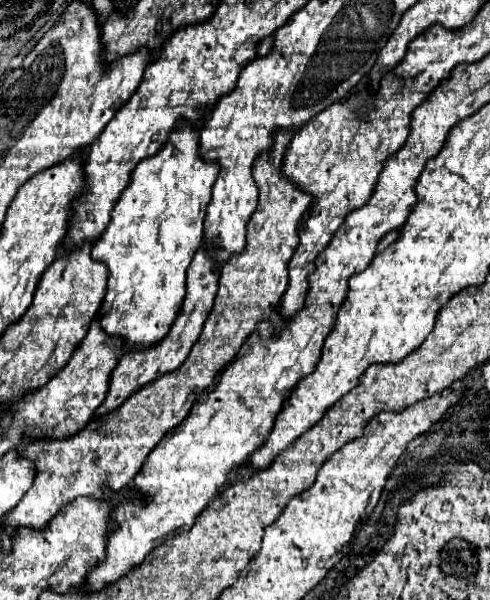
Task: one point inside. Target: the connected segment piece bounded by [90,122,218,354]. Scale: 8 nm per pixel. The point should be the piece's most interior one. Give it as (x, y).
(157, 225)

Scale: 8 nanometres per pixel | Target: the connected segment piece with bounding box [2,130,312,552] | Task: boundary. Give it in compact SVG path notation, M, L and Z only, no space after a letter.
M278 130L274 136L274 146L260 154L254 162L252 178L258 186L258 208L248 222L246 250L222 268L224 274L220 274L220 288L214 308L180 370L146 384L116 412L88 422L86 428L66 440L36 440L30 446L18 448L18 454L34 464L36 476L32 488L2 522L4 552L12 550L12 536L16 530L22 526L46 530L50 518L54 518L74 498L102 498L106 486L114 492L124 490L134 480L152 448L190 414L198 394L214 384L214 378L236 358L238 350L256 330L258 322L270 318L278 308L278 302L288 288L288 262L298 246L298 224L312 202L310 194L298 190L286 176L280 174L284 150L288 148L292 136L294 134L290 130Z

